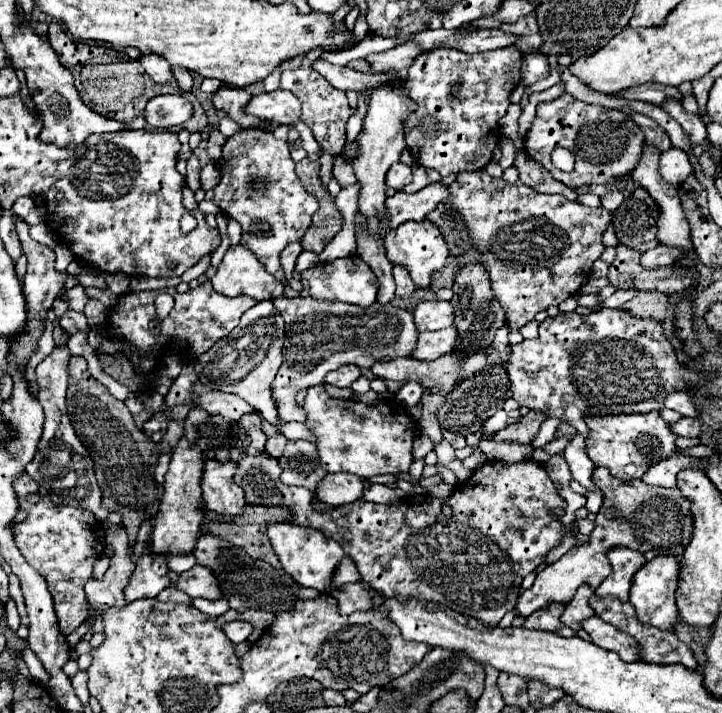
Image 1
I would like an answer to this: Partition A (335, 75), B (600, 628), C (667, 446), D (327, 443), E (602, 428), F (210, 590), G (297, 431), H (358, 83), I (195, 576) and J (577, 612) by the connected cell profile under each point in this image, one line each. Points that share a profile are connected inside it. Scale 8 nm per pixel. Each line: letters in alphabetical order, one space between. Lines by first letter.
A H
B
C E
D
F I
G
J

